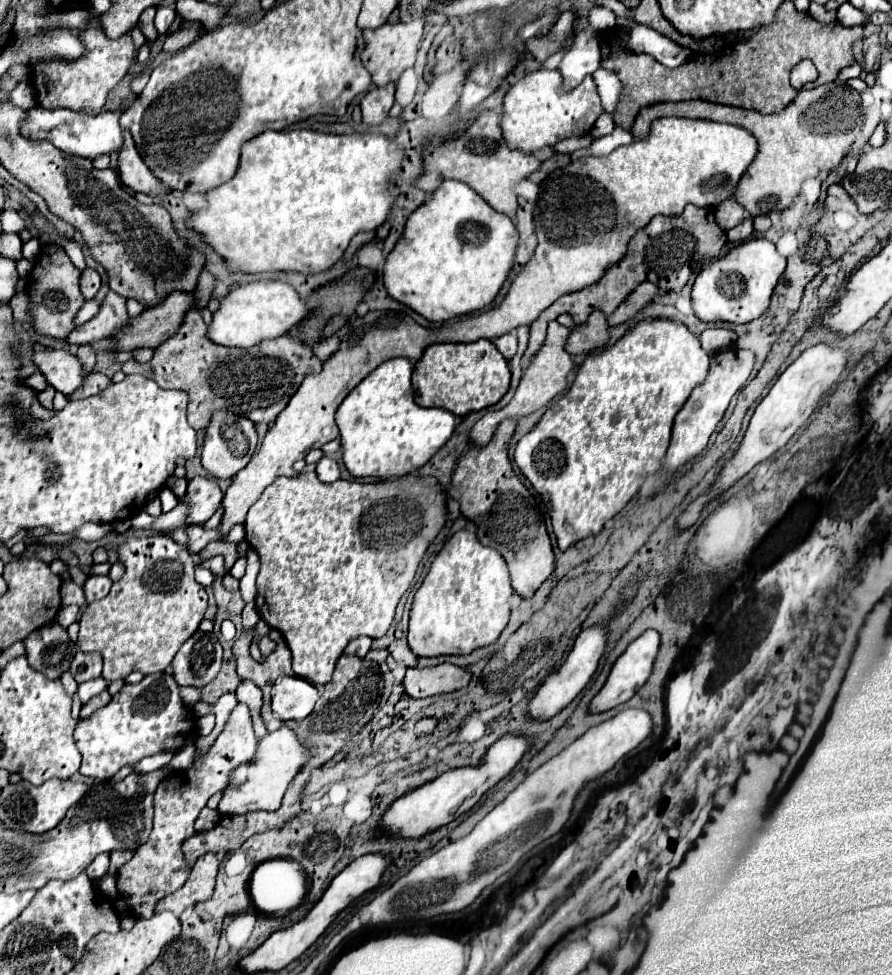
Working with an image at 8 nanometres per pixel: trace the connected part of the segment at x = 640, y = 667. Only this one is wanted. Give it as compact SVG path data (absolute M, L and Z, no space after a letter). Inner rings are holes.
M646 631L646 633L642 633L638 639L634 639L634 641L626 647L626 651L614 661L614 665L612 665L612 669L610 669L610 673L608 673L606 683L602 685L602 689L600 689L600 691L594 695L594 699L590 701L588 711L590 711L590 713L604 713L604 711L610 711L610 709L626 703L626 701L640 689L640 685L650 677L654 659L656 659L656 655L658 655L658 645L660 645L660 637L658 637L658 633L654 633L654 631Z

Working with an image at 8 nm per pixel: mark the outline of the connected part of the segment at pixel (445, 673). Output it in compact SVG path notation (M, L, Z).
M442 663L426 669L408 669L402 681L404 691L414 699L452 693L470 683L470 671L452 663Z

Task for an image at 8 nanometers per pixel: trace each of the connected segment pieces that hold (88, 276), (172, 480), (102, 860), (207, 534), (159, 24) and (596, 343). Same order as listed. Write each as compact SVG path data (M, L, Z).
M86 267L80 277L80 291L82 291L84 299L92 299L98 289L100 289L100 275L94 269Z
M168 477L168 481L164 483L164 487L168 487L168 489L172 489L172 493L178 497L178 499L182 499L184 495L186 495L186 479L184 477Z
M102 853L102 855L98 855L90 865L88 865L88 869L86 869L86 875L90 877L90 879L98 879L98 877L102 877L102 875L106 875L108 873L108 866L110 863L110 855L108 853Z
M186 527L186 535L188 535L188 549L190 549L190 553L192 555L196 555L196 553L200 553L206 545L208 545L208 541L218 541L220 537L218 537L218 529L210 529L210 531L206 531L206 529L202 529L202 527Z
M158 7L158 11L156 11L156 19L154 19L158 33L168 33L168 29L170 29L174 17L176 17L174 7Z
M594 311L588 317L588 323L582 323L570 329L570 337L564 349L570 355L580 355L580 353L590 353L596 347L602 347L606 341L608 341L606 315L602 311Z

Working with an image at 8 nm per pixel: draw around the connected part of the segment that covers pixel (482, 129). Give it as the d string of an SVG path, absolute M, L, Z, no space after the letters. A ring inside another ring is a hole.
M480 111L474 123L456 137L430 137L422 153L422 161L424 171L414 183L418 189L432 193L440 187L440 181L456 179L472 187L478 195L484 197L486 203L490 203L500 213L514 213L518 209L514 185L540 167L540 161L534 155L508 149L506 141L502 139L500 117L492 111Z

